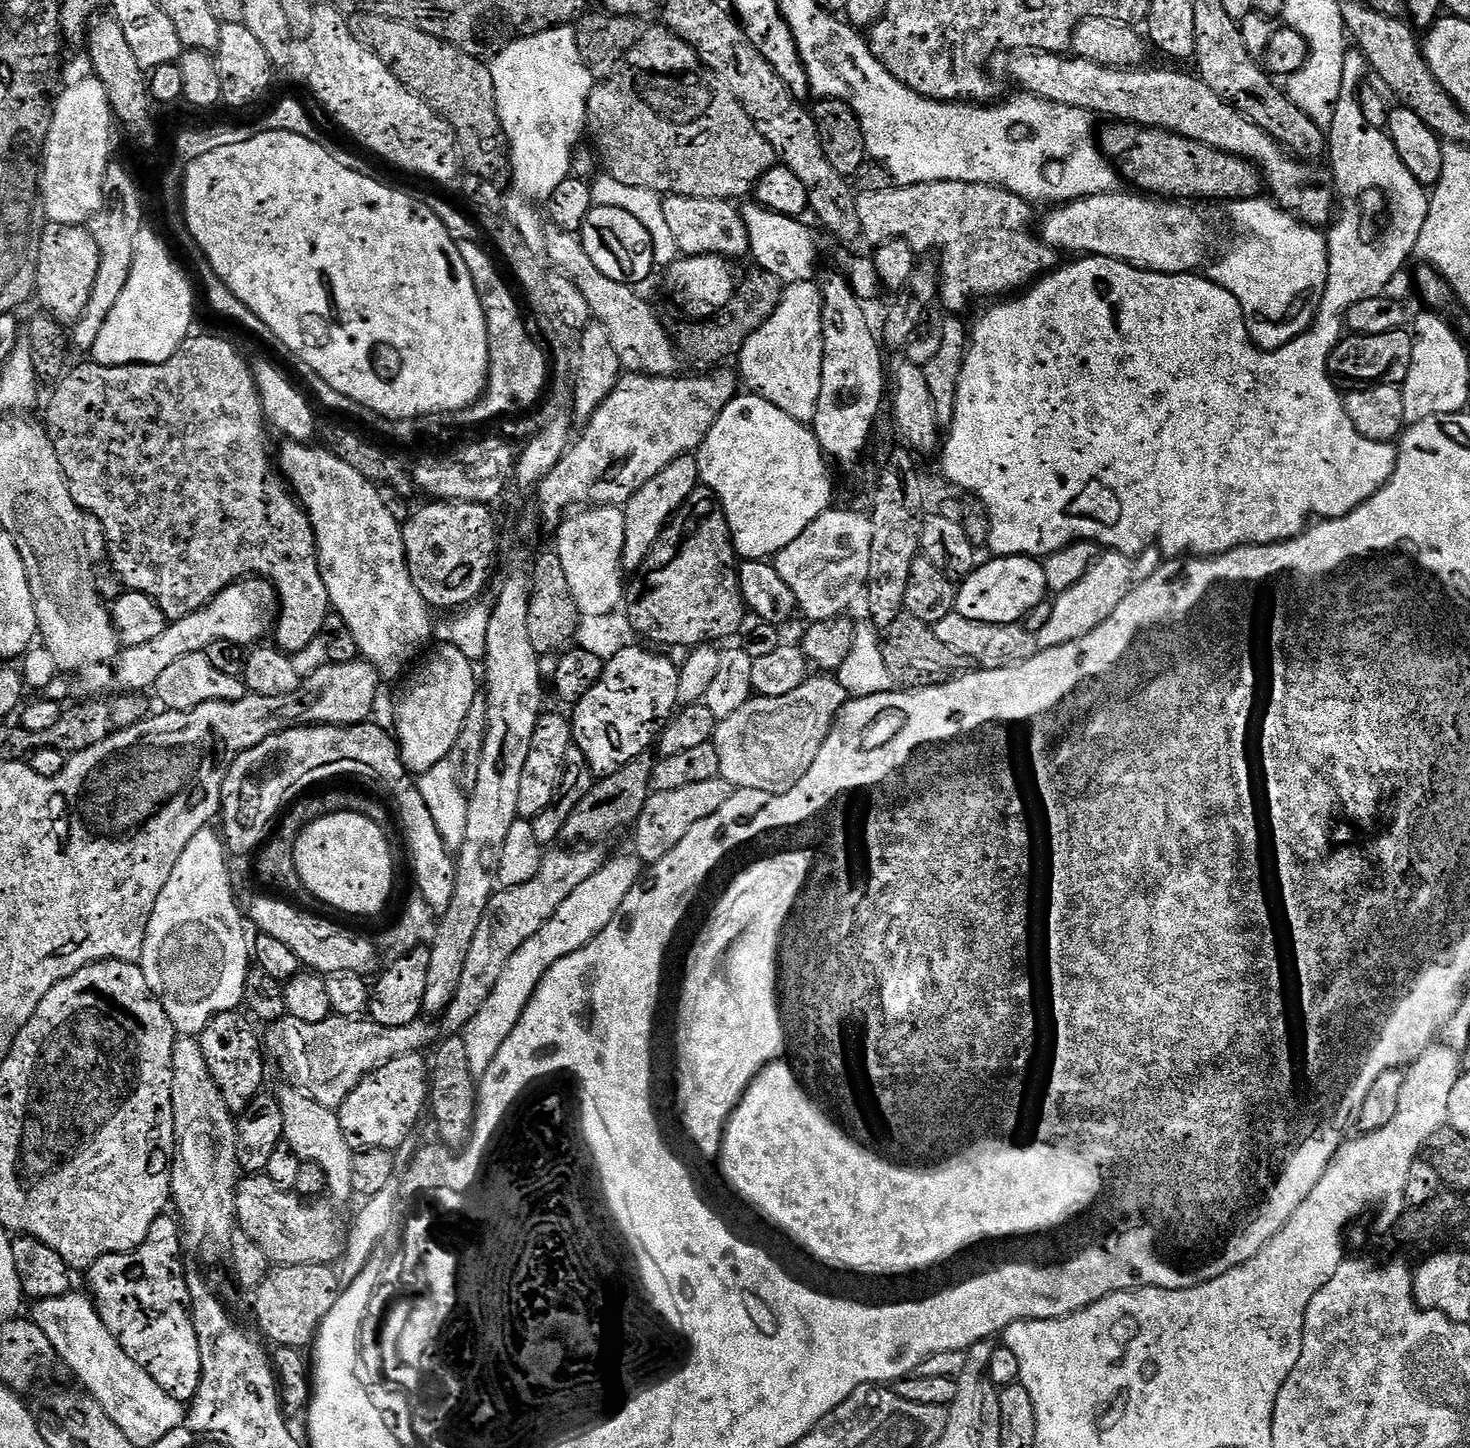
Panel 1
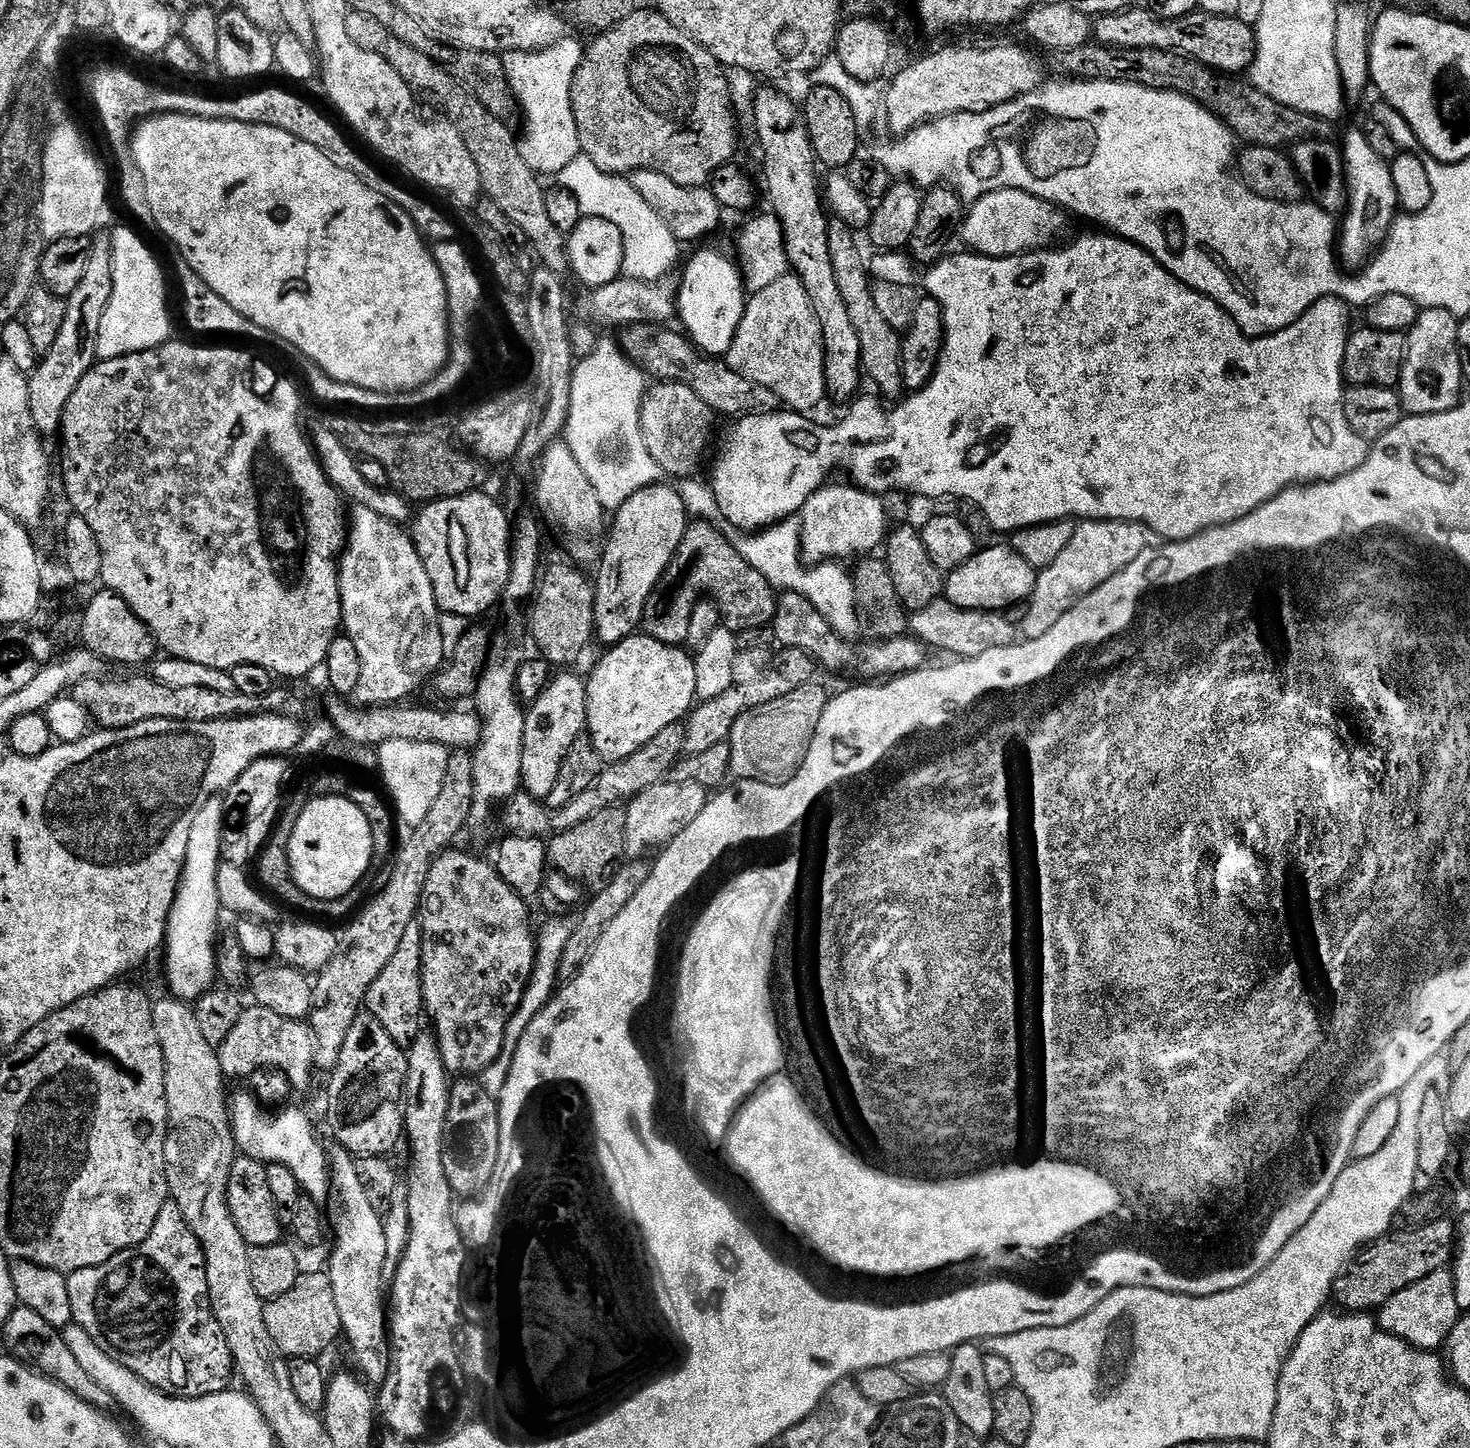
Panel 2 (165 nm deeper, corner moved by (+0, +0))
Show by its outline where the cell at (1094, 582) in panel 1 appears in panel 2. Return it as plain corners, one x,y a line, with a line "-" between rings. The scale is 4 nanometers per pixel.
1086,520
1076,524
1074,538
1058,559
1050,562
1050,566
1039,569
1036,585
1027,601
1028,613
1024,621
1019,621
1018,628
1024,640
1042,638
1056,622
1072,609
1083,596
1089,596
1098,586
1102,586
1114,574
1118,574
1138,554
1148,548
1155,548
1162,537
1152,531
1146,524
1138,524
1131,520

